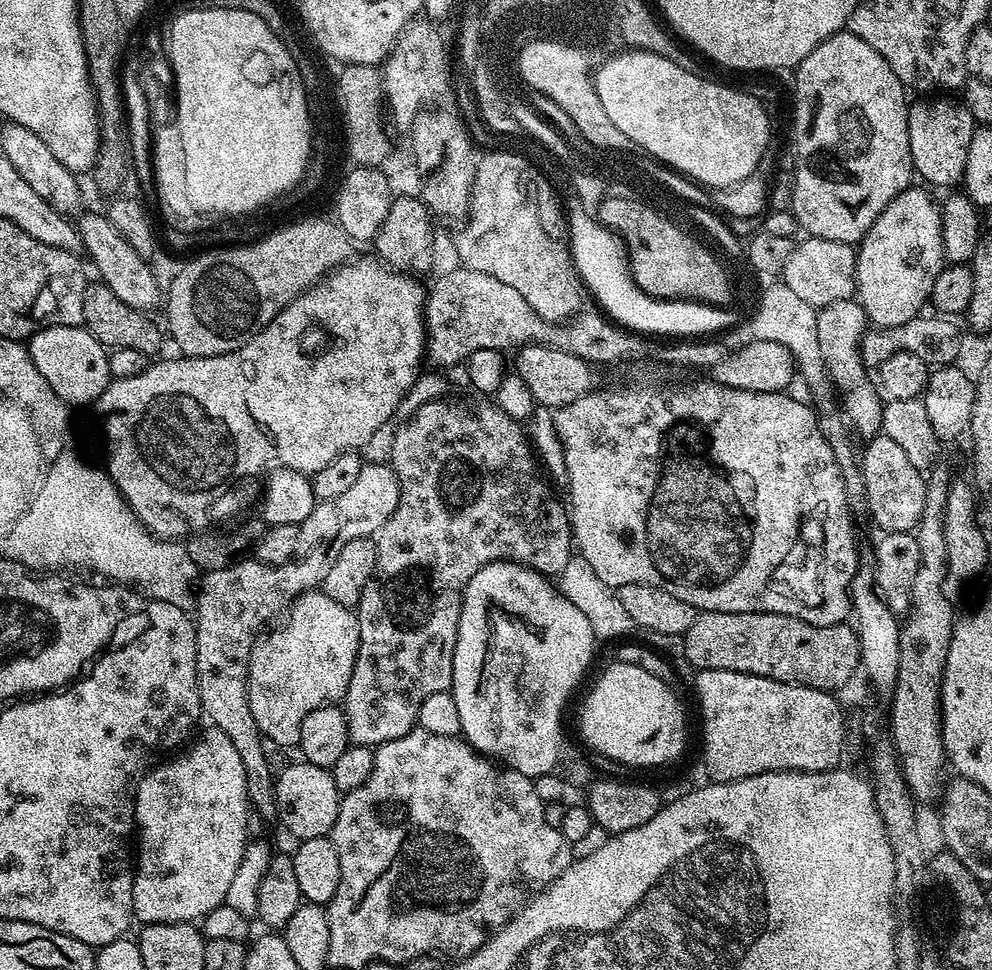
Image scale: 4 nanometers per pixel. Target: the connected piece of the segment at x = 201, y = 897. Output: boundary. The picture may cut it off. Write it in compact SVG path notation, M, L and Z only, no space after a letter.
M208 726L205 727L204 737L193 746L189 752L181 751L177 760L169 764L161 763L153 767L148 775L141 780L136 791L136 819L135 827L138 829L138 855L134 860L134 879L132 882L132 914L141 925L145 924L182 924L196 922L214 910L228 899L230 884L234 881L239 863L242 862L244 848L250 841L248 834L248 816L250 805L246 794L246 770L242 770L242 758L238 758L238 750L234 750L234 742L222 734L222 730Z

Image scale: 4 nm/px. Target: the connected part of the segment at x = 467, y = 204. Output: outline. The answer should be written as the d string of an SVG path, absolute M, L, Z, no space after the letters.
M425 110L418 115L415 116L414 122L411 124L408 129L408 135L410 135L410 146L412 148L412 154L414 156L414 160L416 162L416 166L419 172L425 177L422 180L422 190L420 190L420 197L424 201L425 206L428 207L429 211L440 221L446 220L448 222L458 222L457 224L463 223L469 212L471 211L471 192L473 188L474 178L476 177L476 162L478 159L476 148L470 139L470 135L468 133L468 129L466 129L466 125L462 119L457 116L455 111L451 112L432 112L436 110Z

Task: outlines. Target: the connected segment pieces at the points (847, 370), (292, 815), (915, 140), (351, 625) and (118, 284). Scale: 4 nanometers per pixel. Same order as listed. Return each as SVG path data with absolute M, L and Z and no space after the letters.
M855 298L843 300L819 309L816 316L819 349L828 368L830 380L841 393L844 391L842 412L851 431L856 436L857 434L864 436L863 438L881 435L880 427L884 409L882 397L875 383L870 379L869 369L865 368L860 357L860 339L864 337L866 331L863 306Z
M307 762L292 764L289 768L279 769L275 777L276 782L276 815L279 823L284 823L284 828L290 835L296 836L297 841L318 838L319 836L328 836L332 831L334 822L340 813L340 801L342 794L334 782L331 771L327 768L319 768Z
M938 96L926 98L924 102L915 102L909 107L908 133L912 165L915 173L936 186L955 187L963 181L966 153L970 138L976 129L976 123L967 107L959 101L952 102Z
M323 590L302 593L287 609L283 620L281 628L265 631L252 647L252 656L248 660L248 697L250 714L254 714L254 722L258 722L260 735L265 741L272 743L273 740L280 748L295 749L300 743L302 718L306 718L310 710L339 705L348 693L360 649L360 621L353 609L338 606L338 602Z
M103 211L88 212L81 220L78 220L80 237L84 243L83 251L88 252L88 256L92 259L92 264L96 267L99 279L106 285L110 286L110 290L114 290L114 294L118 294L118 298L122 298L122 302L126 302L126 306L134 306L139 312L151 313L152 307L162 300L162 284L156 281L156 276L152 273L152 268L148 265L149 261L145 257L140 256L130 242L126 242L126 238L122 238L122 234L118 234L118 230L108 221L107 215Z

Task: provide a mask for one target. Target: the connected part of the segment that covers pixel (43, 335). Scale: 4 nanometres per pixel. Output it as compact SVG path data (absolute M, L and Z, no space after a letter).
M49 324L33 334L26 347L34 366L38 366L38 374L42 374L54 394L58 394L69 405L95 405L112 380L109 349L99 344L83 326L71 328L65 324Z

